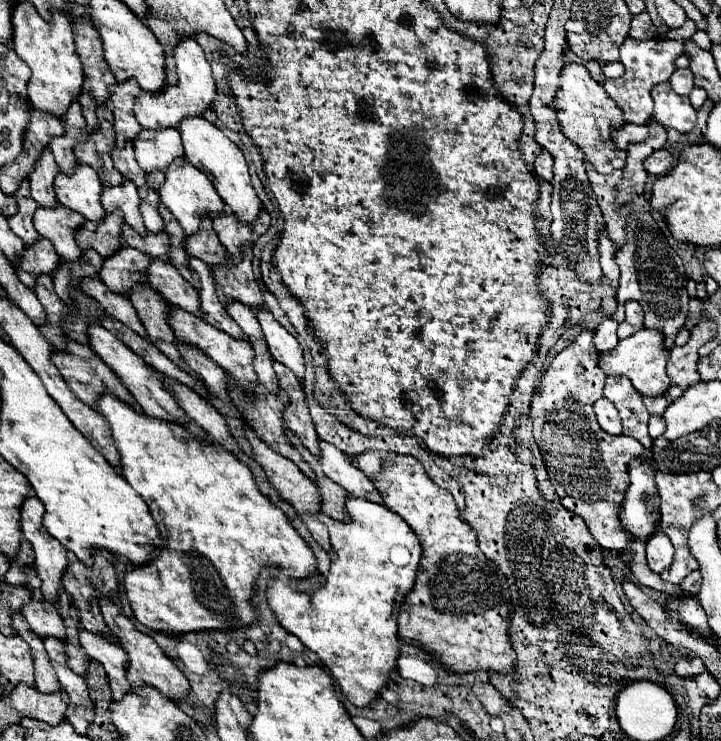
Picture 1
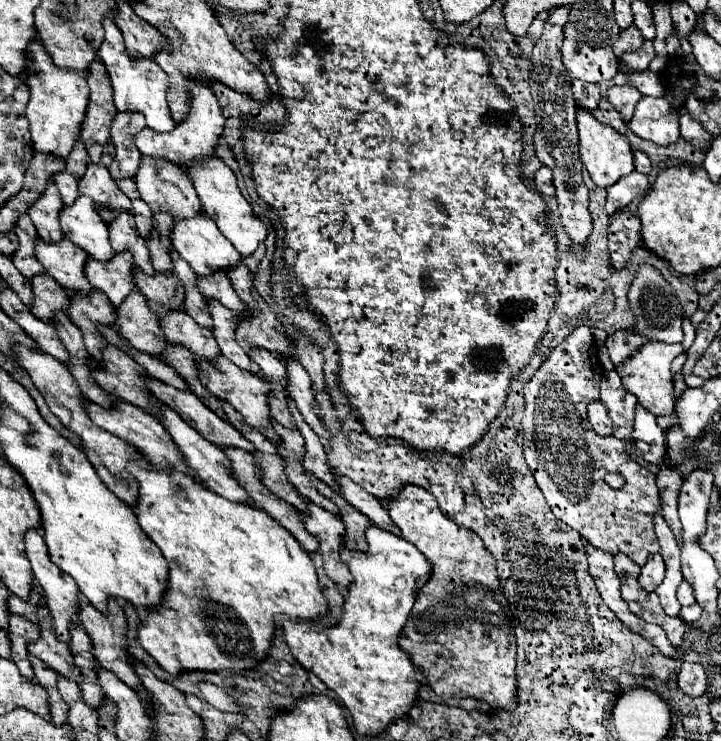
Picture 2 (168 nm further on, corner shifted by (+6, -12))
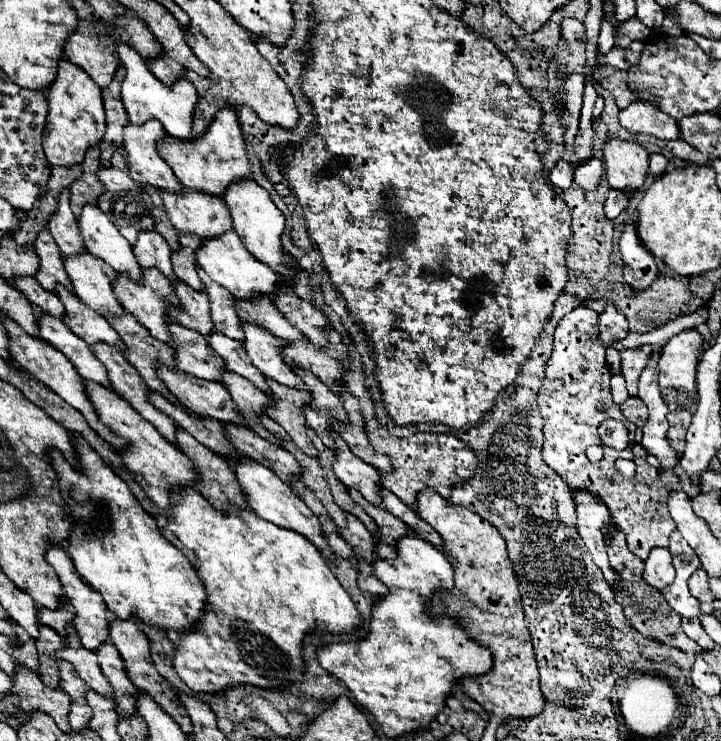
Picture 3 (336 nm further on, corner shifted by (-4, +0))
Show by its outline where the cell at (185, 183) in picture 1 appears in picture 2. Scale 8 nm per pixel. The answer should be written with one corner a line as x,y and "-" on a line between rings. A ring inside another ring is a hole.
200,212
200,216
194,218
184,218
184,220
174,220
172,226
172,246
178,250
178,254
192,266
196,274
212,274
214,270
228,270
232,264
236,264
242,256
232,248
232,242
224,238
224,234
216,228
216,222

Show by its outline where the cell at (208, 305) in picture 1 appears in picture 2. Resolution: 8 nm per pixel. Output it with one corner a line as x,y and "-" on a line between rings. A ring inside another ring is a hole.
212,300
212,304
208,304
208,310
210,310
212,322
214,322
212,334
214,334
214,338
216,338
218,346
220,346
220,350
222,350
222,354
224,354
228,360
232,360
238,368
262,376
258,364
256,364
256,362
238,346
238,342
234,340
234,322
238,320
238,316
236,316
232,310
224,308
222,304
216,304
216,300

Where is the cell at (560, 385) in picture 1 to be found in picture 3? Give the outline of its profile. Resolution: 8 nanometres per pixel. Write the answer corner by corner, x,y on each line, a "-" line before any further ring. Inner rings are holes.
578,306
566,318
560,320
560,324
558,324
558,328
554,332
554,350
552,350
552,356
550,356
550,360
546,364
544,388
538,394
538,408
540,408
540,414
544,418
544,450
542,450
542,456
544,456
544,462
554,472
558,472
558,476
570,486
570,490
586,488
596,498
600,498
608,506
610,516
614,516
614,524
626,534
626,544
628,544
630,552
636,554
640,560
646,560
652,548
668,546
670,534
674,532
674,520
670,518
668,504
666,504
666,492
670,492
670,488
666,488
666,484
662,484
662,480
658,476
658,468
650,466
646,462
646,458
634,456
630,448
626,448
622,452
616,452
612,448
602,446
602,442
600,442
600,436
596,432
596,428
604,422
604,412
600,412
596,408
598,402
606,404
606,412
609,418
624,422
625,426
633,432
636,430
636,426
624,417
620,406
614,404
614,400
610,400
610,376
612,374
610,374
610,370
606,366
604,354
606,354
606,348
598,340
598,314
592,308
-
594,444
602,446
602,450
604,450
604,458
600,462
590,462
588,456
586,456
588,446
594,446
-
618,458
626,458
626,460
632,460
636,464
634,478
624,478
624,476
620,476
616,472
614,462

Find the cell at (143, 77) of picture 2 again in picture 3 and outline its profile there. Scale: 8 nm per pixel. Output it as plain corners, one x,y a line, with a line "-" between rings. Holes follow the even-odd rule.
118,44
120,60
126,68
126,78
122,82
122,102
130,116
130,124
144,124
146,120
158,120
164,130
178,140
194,140
192,136
192,116
194,104
198,102
196,88
188,80
178,80
174,86
164,86
146,66
138,52
126,44

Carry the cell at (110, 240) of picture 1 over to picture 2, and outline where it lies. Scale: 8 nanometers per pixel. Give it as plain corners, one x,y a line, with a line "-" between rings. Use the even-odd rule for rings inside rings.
116,252
112,260
100,262
92,260
88,256
86,260
86,278
92,284
92,288
102,290
112,306
118,306
134,288
134,276
132,276
132,254
130,252

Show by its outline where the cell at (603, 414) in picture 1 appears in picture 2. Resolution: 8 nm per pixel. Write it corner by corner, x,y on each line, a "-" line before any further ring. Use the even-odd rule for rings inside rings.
598,400
598,402
592,402
588,404
588,420
594,428
594,432
602,438
608,438
612,436
612,422
610,422
610,416
604,408
604,404

